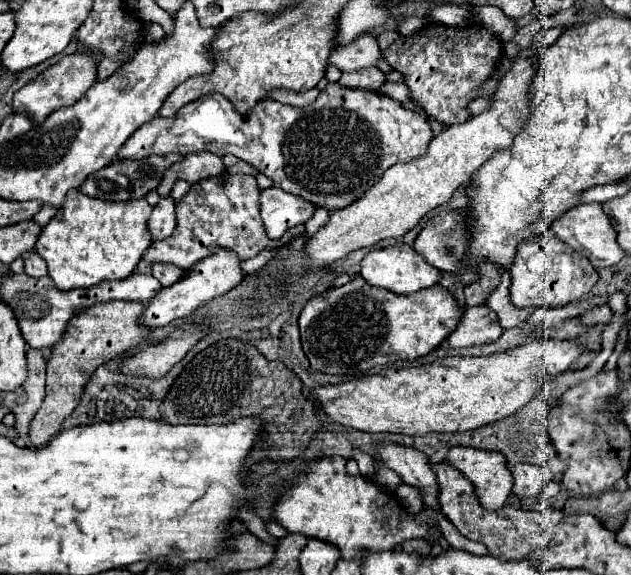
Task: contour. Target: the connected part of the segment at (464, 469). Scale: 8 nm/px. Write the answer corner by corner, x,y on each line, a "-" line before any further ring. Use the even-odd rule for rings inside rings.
458,445
450,447
446,461
474,483
486,509
500,509
506,503
514,479
502,453

